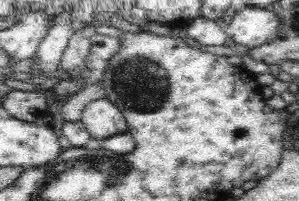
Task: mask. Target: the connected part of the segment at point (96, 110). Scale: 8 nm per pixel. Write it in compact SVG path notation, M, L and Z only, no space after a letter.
M107 97L88 103L80 120L94 139L108 139L128 130L124 114Z

